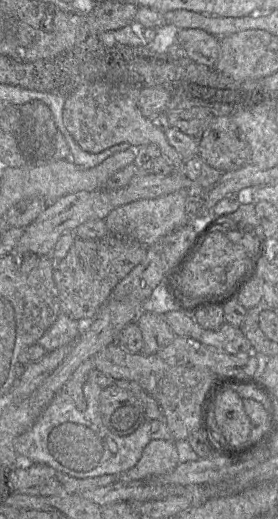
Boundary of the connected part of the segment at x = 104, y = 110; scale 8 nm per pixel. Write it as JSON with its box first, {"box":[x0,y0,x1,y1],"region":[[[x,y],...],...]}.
{"box":[63,82,184,171],"region":[[[103,82],[82,85],[66,98],[63,109],[65,127],[80,147],[89,153],[98,154],[121,143],[128,143],[133,147],[155,144],[161,155],[171,161],[176,171],[183,171],[184,160],[169,144],[164,131],[142,114],[139,107],[141,89],[135,85]]]}

